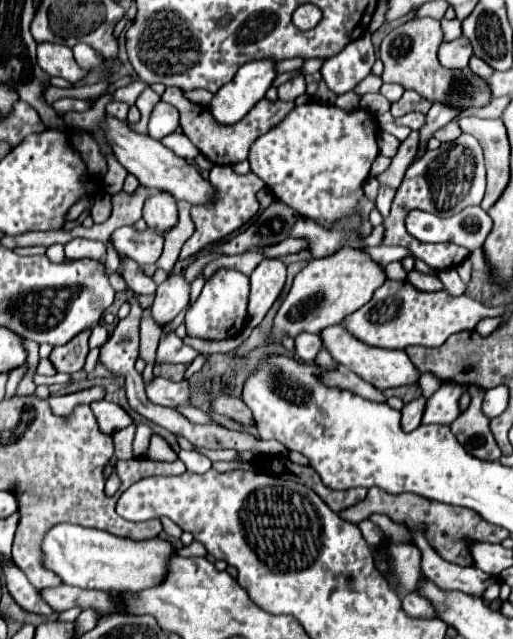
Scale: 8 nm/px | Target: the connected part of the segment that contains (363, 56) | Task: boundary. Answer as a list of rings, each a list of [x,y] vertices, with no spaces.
[[[366,32],[360,40],[354,40],[340,52],[340,56],[332,56],[322,66],[322,78],[326,80],[328,88],[336,94],[344,94],[354,90],[358,82],[362,82],[376,62],[374,46],[370,42],[370,34]]]

